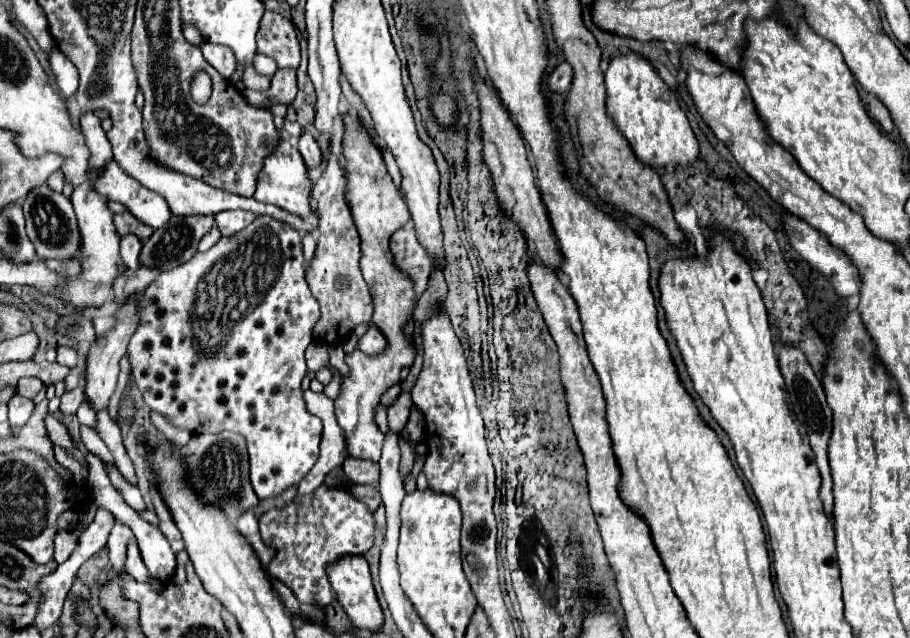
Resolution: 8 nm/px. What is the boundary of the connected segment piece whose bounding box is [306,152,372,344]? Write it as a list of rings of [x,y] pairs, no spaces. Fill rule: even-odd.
[[[334,152],[328,156],[326,168],[312,188],[312,200],[316,200],[318,210],[318,242],[312,260],[306,264],[306,280],[322,308],[322,318],[312,328],[312,336],[314,340],[322,340],[326,344],[338,344],[340,340],[348,338],[356,324],[370,324],[372,300],[358,264],[360,236],[344,200],[344,170],[340,168],[340,158]]]

